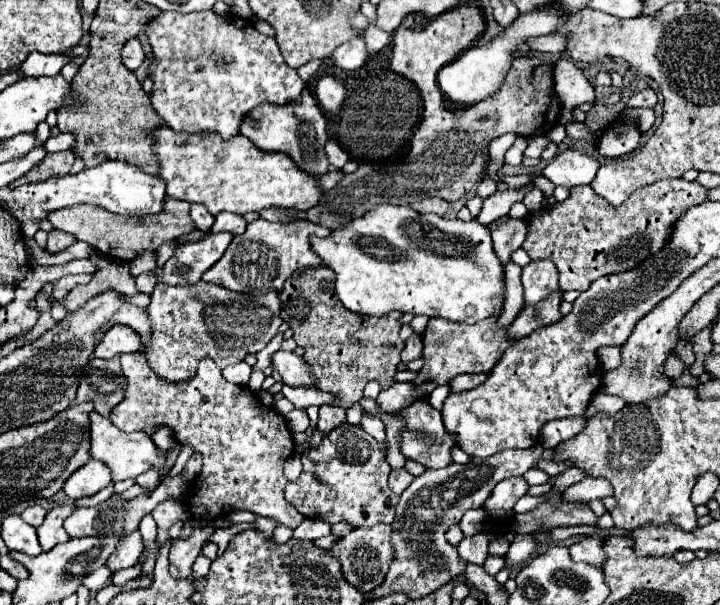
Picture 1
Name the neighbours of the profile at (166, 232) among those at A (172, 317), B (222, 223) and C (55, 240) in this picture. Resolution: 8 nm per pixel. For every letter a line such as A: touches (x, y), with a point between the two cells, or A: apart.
A: apart
B: apart
C: touches (67, 232)

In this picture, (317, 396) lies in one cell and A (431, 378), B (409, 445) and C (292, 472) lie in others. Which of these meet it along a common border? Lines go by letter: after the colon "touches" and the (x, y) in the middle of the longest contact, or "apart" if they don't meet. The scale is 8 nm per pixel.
A: apart
B: apart
C: apart

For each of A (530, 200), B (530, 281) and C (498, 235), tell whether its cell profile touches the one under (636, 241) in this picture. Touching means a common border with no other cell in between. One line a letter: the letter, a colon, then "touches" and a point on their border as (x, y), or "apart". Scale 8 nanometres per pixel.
A: touches (537, 209)
B: touches (555, 268)
C: touches (526, 232)

